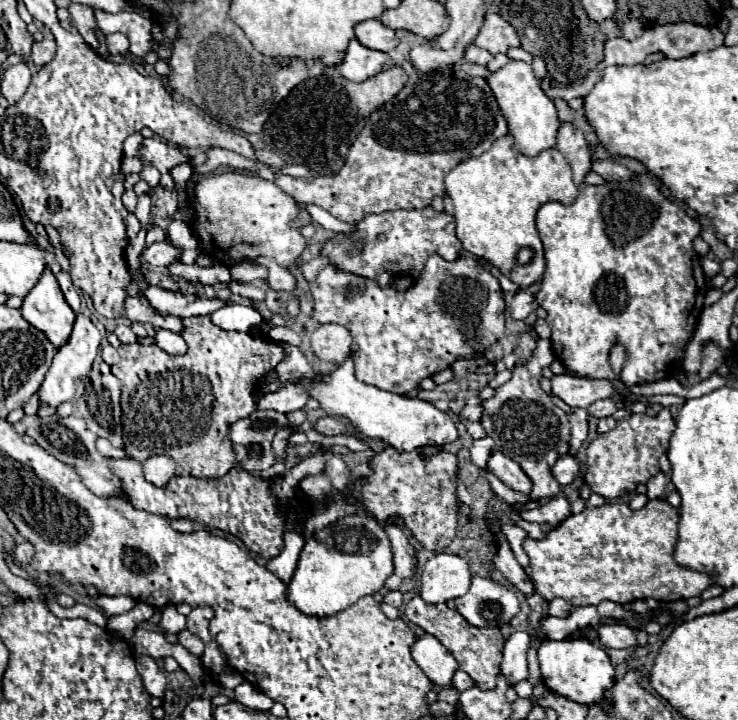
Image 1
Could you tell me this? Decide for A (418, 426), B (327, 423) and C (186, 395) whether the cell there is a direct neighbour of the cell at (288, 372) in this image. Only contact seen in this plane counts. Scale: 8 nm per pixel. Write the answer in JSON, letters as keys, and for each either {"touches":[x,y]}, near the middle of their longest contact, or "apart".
{"A":{"touches":[303,376]},"B":"apart","C":{"touches":[284,354]}}

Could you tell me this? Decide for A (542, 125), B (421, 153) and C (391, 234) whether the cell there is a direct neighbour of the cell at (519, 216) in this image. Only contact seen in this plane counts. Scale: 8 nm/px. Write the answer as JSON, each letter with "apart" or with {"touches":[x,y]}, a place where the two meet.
{"A":{"touches":[523,153]},"B":{"touches":[467,159]},"C":{"touches":[455,232]}}

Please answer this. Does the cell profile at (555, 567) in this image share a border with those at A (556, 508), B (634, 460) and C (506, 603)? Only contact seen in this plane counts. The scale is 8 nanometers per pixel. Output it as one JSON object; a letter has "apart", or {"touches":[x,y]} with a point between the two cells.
{"A":{"touches":[561,521]},"B":{"touches":[614,500]},"C":"apart"}

